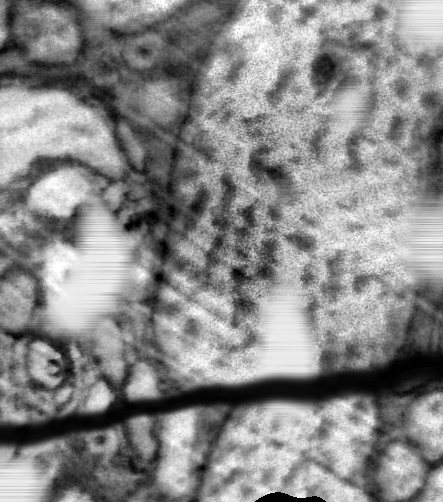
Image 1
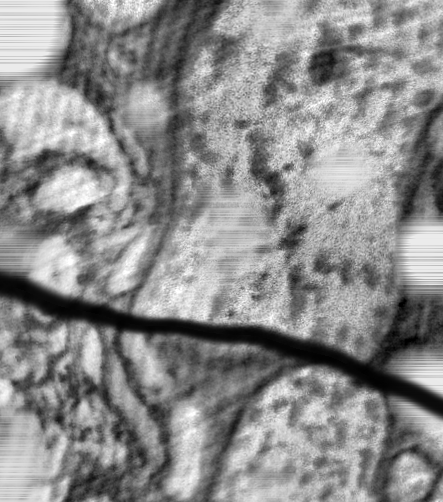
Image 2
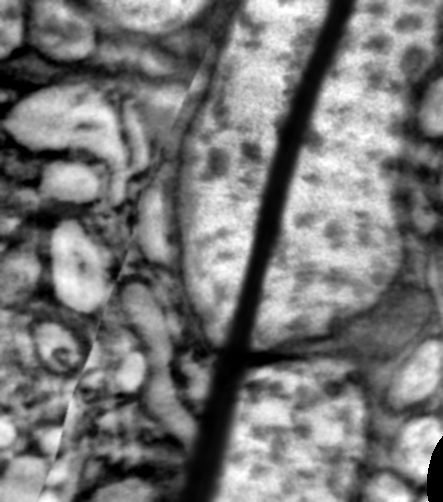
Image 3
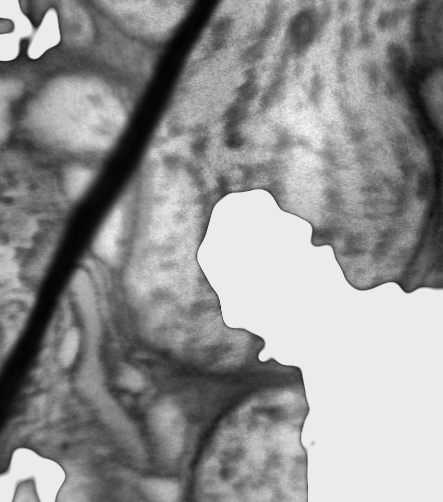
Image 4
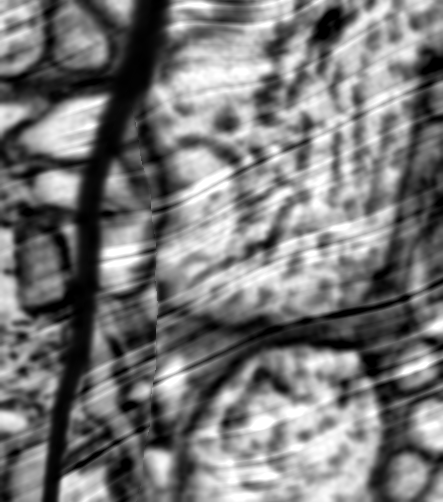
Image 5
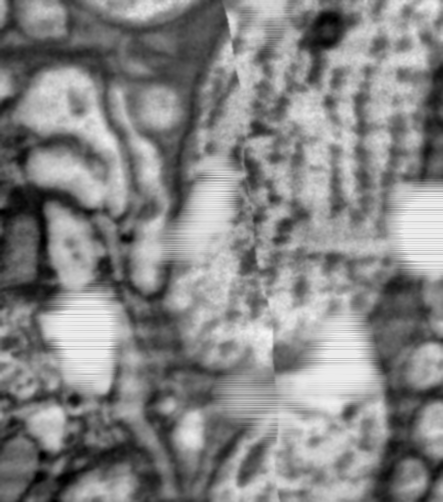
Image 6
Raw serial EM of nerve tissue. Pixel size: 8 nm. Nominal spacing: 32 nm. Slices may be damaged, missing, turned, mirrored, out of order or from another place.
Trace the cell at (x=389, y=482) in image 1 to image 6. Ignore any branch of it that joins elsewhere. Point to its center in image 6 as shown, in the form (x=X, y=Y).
(x=408, y=485)

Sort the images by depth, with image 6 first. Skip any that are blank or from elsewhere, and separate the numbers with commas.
6, 5, 4, 3, 2, 1

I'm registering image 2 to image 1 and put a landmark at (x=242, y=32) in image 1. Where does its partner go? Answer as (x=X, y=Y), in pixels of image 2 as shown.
(x=228, y=26)

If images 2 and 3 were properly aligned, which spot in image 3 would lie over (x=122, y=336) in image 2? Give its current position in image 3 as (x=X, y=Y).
(x=174, y=360)

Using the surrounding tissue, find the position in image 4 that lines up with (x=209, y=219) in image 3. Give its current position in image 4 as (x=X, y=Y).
(x=161, y=228)

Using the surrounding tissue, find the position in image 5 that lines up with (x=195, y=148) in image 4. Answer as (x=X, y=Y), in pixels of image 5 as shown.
(x=218, y=128)

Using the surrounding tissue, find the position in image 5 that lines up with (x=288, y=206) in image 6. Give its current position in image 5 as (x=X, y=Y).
(x=293, y=186)

